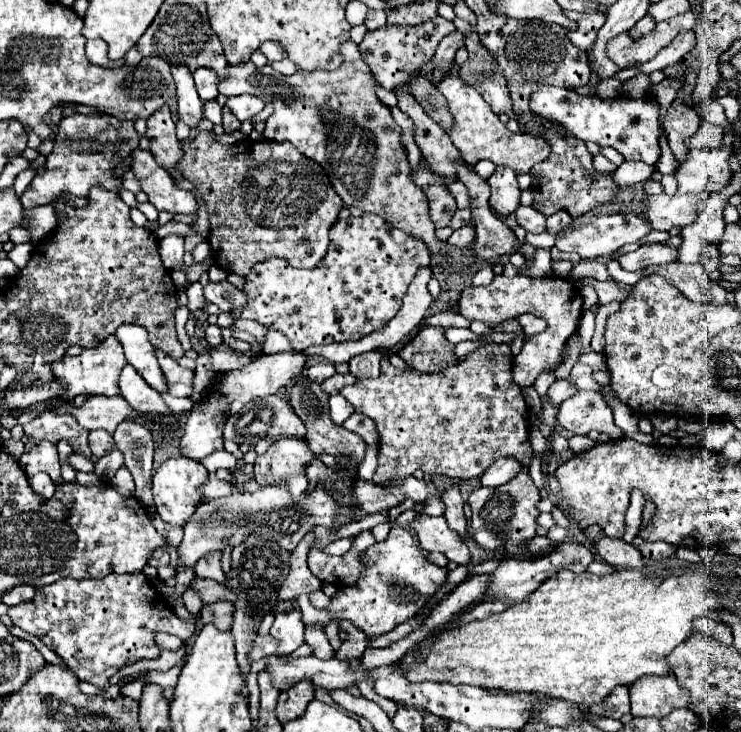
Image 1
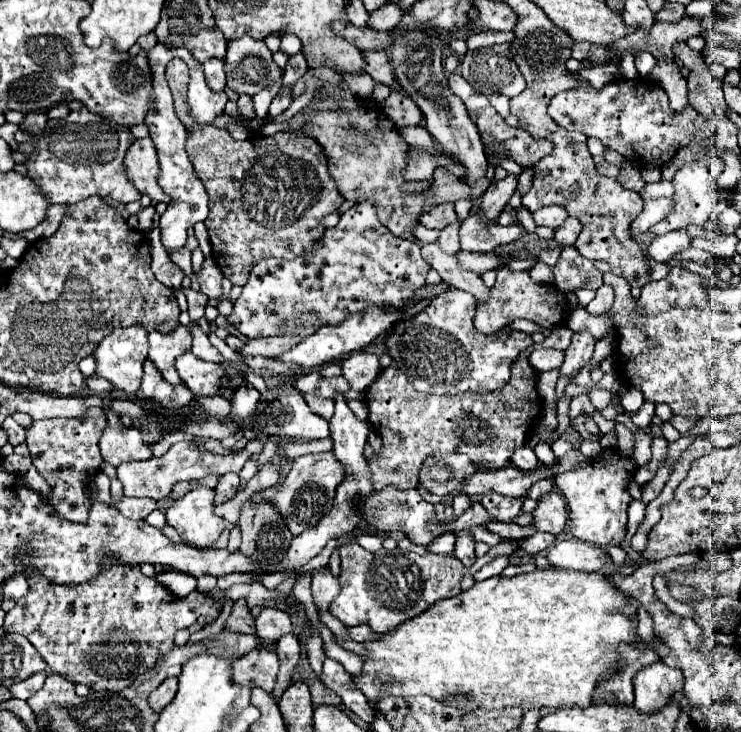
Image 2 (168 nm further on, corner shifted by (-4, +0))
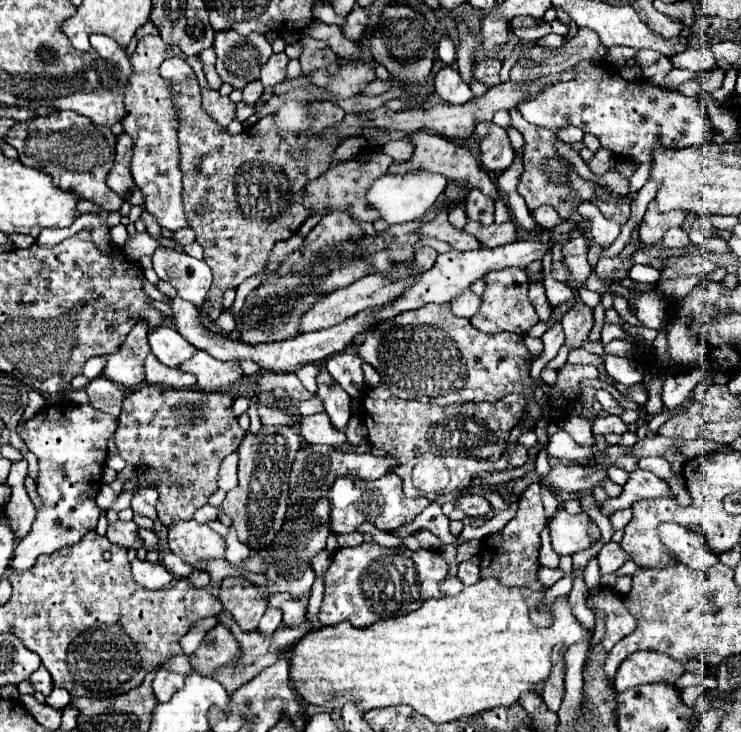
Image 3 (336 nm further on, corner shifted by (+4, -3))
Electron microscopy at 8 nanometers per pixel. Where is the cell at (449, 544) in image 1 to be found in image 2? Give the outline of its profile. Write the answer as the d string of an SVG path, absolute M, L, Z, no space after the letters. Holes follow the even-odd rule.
M386 487L382 491L374 491L370 497L366 497L360 503L360 511L368 517L370 525L374 525L380 531L402 531L408 535L410 541L414 541L416 545L430 545L432 541L436 541L440 535L440 531L430 531L426 529L428 523L432 519L436 519L436 509L432 503L424 501L418 495L418 489L408 489L408 491L398 491L396 487Z

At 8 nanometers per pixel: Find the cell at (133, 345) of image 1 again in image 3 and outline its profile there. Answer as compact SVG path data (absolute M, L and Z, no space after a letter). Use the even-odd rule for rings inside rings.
M166 324L152 330L148 338L154 356L166 366L180 366L196 352L196 348L188 344L188 340L184 340L172 326Z

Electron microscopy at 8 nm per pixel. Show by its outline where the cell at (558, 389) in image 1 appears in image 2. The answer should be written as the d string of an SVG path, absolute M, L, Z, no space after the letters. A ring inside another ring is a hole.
M574 333L570 347L566 349L564 365L560 367L560 377L572 379L574 373L582 371L582 367L590 361L594 351L594 339L590 333Z

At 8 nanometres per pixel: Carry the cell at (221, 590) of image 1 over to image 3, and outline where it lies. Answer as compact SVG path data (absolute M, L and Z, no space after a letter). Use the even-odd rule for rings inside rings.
M306 592L302 598L294 598L290 594L274 594L268 598L270 606L280 608L284 612L284 624L286 626L298 626L302 624L306 616L306 606L308 606L310 592Z

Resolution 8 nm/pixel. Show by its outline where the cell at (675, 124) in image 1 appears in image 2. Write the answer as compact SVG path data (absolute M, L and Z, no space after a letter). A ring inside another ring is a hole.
M658 61L658 65L652 69L650 77L668 93L672 111L680 111L680 109L688 107L686 79L680 77L678 65L674 61Z

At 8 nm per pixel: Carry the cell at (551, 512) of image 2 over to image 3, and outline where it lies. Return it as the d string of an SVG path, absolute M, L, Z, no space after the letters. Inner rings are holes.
M530 484L528 492L522 492L518 500L518 512L516 516L500 530L482 540L480 550L480 578L498 578L502 584L518 586L518 588L544 588L544 584L538 580L538 554L540 554L540 532L546 528L548 518L544 514L542 496L540 496L540 484Z

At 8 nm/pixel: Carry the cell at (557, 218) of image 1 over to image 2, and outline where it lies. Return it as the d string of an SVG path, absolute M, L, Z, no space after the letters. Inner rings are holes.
M568 217L568 219L564 221L564 225L560 225L560 227L554 231L554 239L556 239L558 243L570 247L570 245L576 243L580 231L582 231L580 219L576 219L576 217Z

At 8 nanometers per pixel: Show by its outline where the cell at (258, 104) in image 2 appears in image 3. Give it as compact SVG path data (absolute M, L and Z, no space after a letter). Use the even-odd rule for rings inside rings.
M284 52L272 54L268 64L264 64L262 68L262 76L260 76L262 84L268 88L268 86L282 82L286 78L286 66L288 66L288 56Z

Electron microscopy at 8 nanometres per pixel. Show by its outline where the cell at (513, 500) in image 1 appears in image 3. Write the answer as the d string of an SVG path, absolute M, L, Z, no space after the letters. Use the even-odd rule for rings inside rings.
M464 494L456 500L456 508L460 508L466 516L480 516L488 514L492 506L480 494Z

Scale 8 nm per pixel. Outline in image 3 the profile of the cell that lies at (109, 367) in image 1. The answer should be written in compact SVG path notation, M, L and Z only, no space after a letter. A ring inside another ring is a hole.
M140 320L126 336L126 342L120 352L106 356L104 376L124 388L134 388L144 382L144 358L148 354L148 324Z

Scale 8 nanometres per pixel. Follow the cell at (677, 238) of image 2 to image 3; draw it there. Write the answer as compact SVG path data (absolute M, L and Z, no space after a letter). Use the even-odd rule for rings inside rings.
M670 228L666 232L666 236L662 238L662 244L666 248L686 248L690 244L690 238L688 238L686 230L682 230L682 228Z

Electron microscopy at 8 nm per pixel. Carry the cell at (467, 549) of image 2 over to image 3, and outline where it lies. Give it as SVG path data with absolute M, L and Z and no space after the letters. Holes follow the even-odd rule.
M470 560L462 562L458 566L458 578L462 580L462 584L470 586L470 584L476 584L480 580L480 568L476 564L472 564Z

